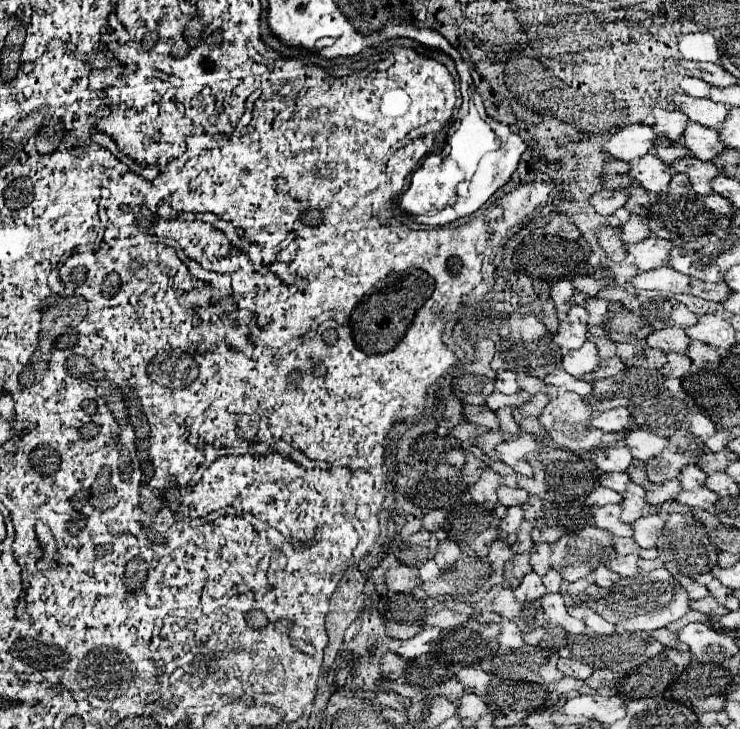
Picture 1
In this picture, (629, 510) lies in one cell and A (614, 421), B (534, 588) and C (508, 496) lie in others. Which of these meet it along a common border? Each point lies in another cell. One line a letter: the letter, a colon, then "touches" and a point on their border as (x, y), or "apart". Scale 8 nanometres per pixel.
A: apart
B: apart
C: apart

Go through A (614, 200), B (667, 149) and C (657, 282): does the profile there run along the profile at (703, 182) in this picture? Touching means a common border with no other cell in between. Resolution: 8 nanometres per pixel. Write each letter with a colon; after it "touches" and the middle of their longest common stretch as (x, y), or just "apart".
A: apart
B: touches (678, 158)
C: apart

